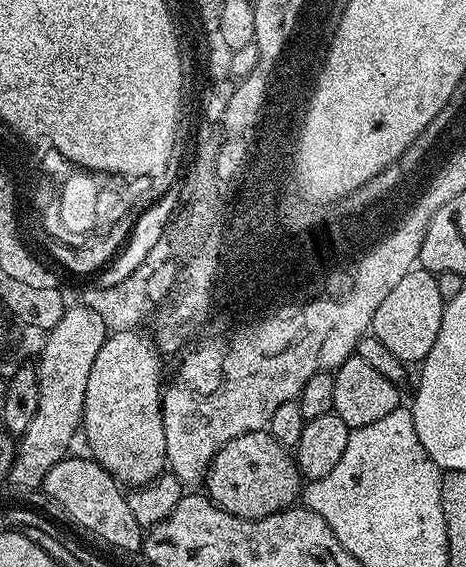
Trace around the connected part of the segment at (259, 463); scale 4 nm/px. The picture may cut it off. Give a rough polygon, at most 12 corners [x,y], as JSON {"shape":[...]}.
{"shape":[[266,429],[221,446],[203,479],[257,521],[296,503],[301,477]]}

